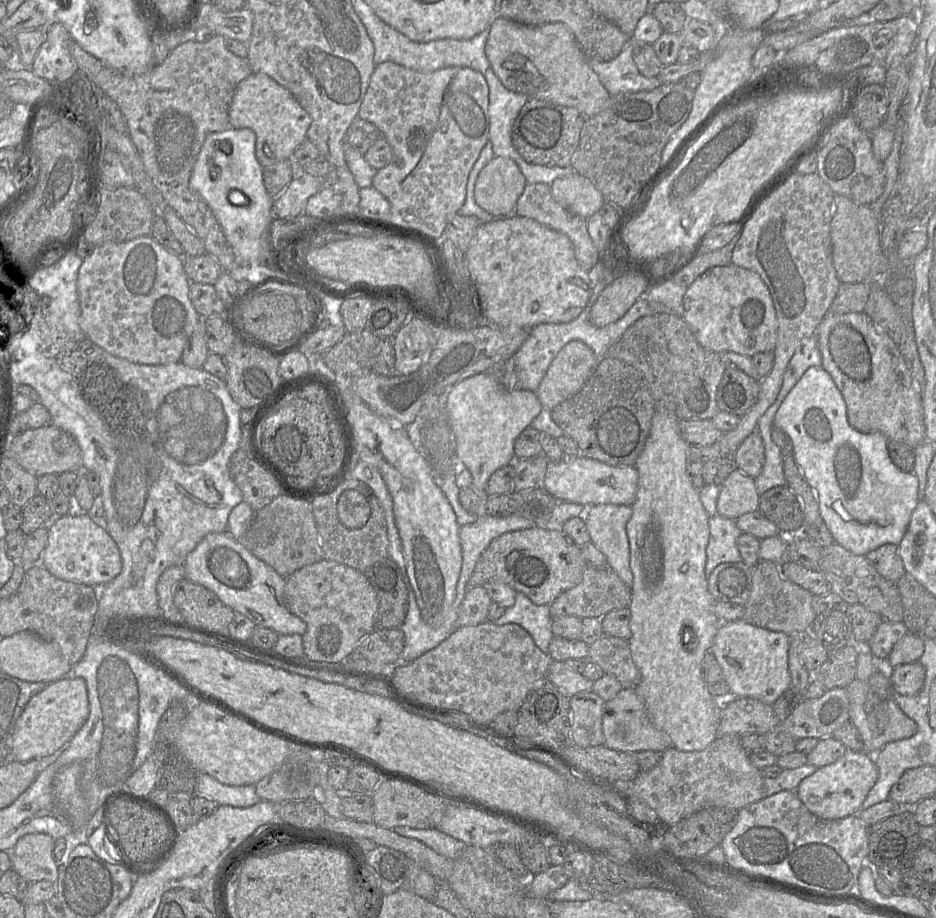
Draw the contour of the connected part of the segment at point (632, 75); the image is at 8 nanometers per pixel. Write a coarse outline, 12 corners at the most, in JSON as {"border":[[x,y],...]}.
{"border":[[634,39],[611,61],[589,61],[611,96],[653,90],[657,77],[640,74]]}

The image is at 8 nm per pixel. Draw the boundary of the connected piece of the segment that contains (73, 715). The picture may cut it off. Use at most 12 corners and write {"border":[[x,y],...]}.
{"border":[[85,680],[48,683],[24,707],[10,760],[68,744],[89,716]]}

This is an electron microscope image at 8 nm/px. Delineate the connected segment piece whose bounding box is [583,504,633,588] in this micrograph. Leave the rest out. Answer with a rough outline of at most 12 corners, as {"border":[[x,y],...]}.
{"border":[[630,505],[589,506],[591,542],[630,588]]}

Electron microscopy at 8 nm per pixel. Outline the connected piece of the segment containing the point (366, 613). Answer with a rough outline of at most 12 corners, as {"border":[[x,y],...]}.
{"border":[[323,559],[285,577],[304,658],[340,663],[375,630],[365,574]]}

